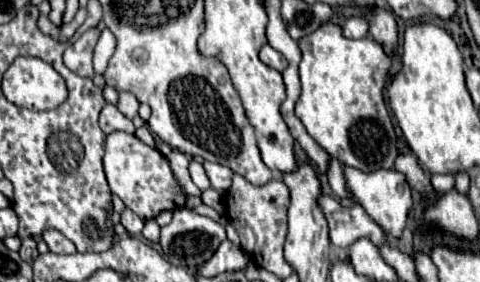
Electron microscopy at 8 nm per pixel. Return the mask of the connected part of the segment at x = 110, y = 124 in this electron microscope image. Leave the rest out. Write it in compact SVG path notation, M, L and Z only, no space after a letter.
M105 105L101 109L101 115L99 115L99 125L105 133L111 133L111 131L127 131L127 133L135 133L135 127L131 123L131 119L127 119L115 105Z

